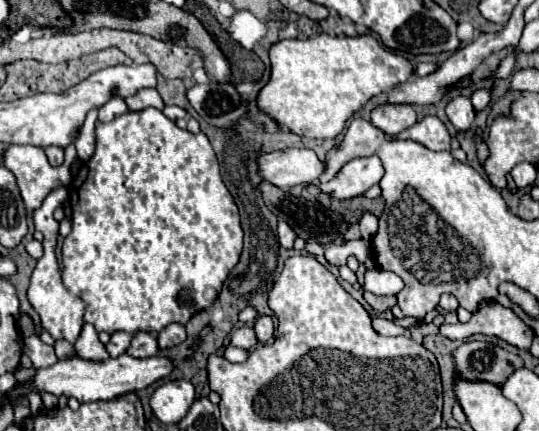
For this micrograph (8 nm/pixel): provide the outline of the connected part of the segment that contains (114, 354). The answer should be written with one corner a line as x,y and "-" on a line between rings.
114,332
110,336
110,342
106,344
106,352
110,354
110,358
118,358
120,354
124,354
130,346
130,340
132,340
132,334
128,332

